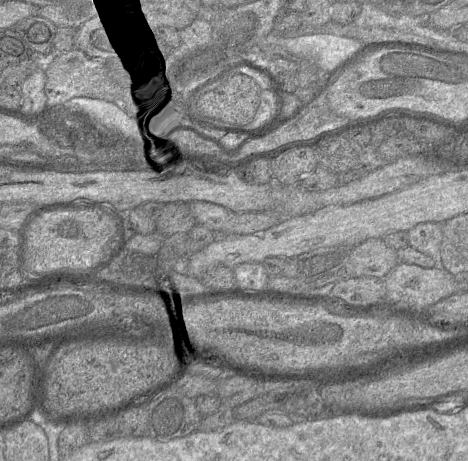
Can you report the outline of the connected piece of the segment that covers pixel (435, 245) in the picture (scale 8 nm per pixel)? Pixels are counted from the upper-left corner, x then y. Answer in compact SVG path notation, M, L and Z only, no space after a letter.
M422 222L408 231L409 245L440 263L443 227L439 222Z

